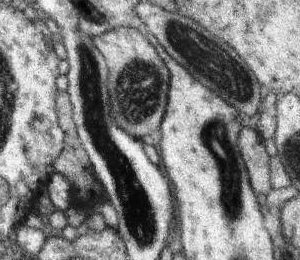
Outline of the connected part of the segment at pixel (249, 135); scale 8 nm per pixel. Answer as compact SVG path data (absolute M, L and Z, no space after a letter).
M244 122L239 136L238 147L243 157L248 177L256 194L266 196L274 189L270 181L270 155L265 149L265 139L253 129L249 122Z

